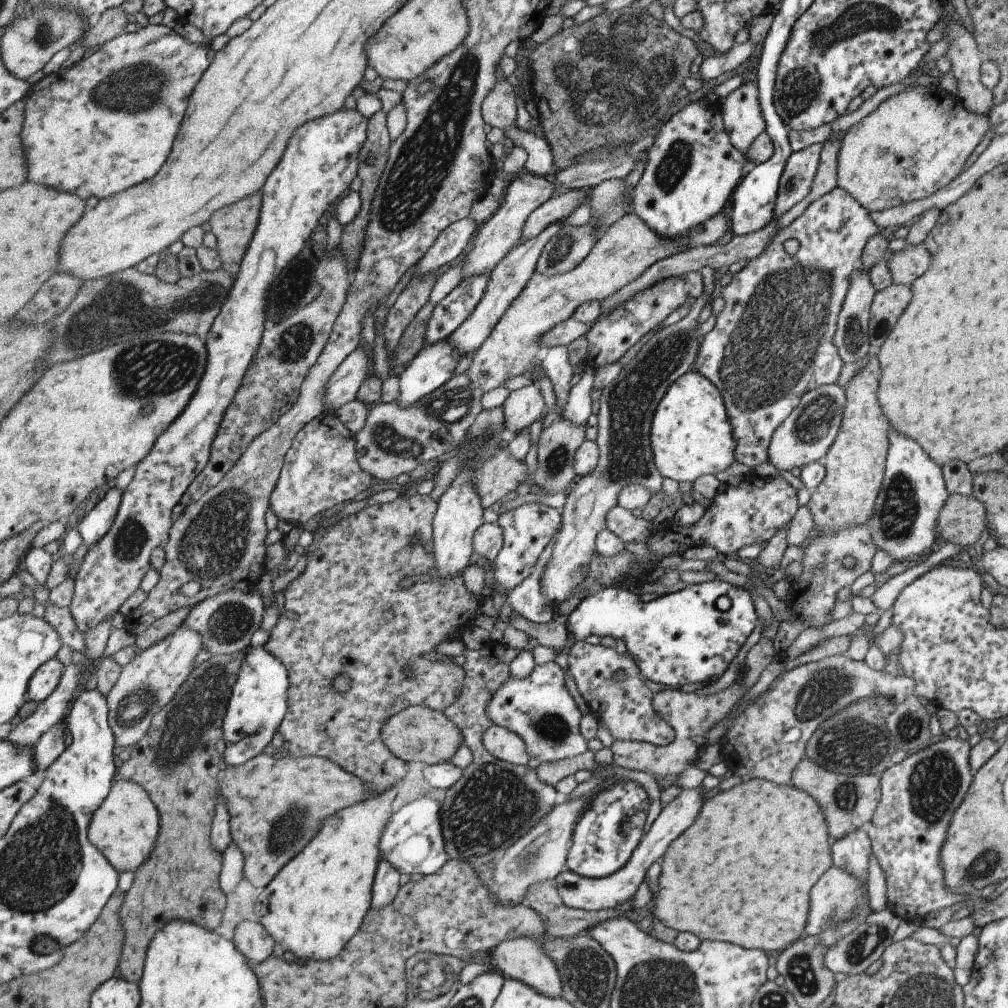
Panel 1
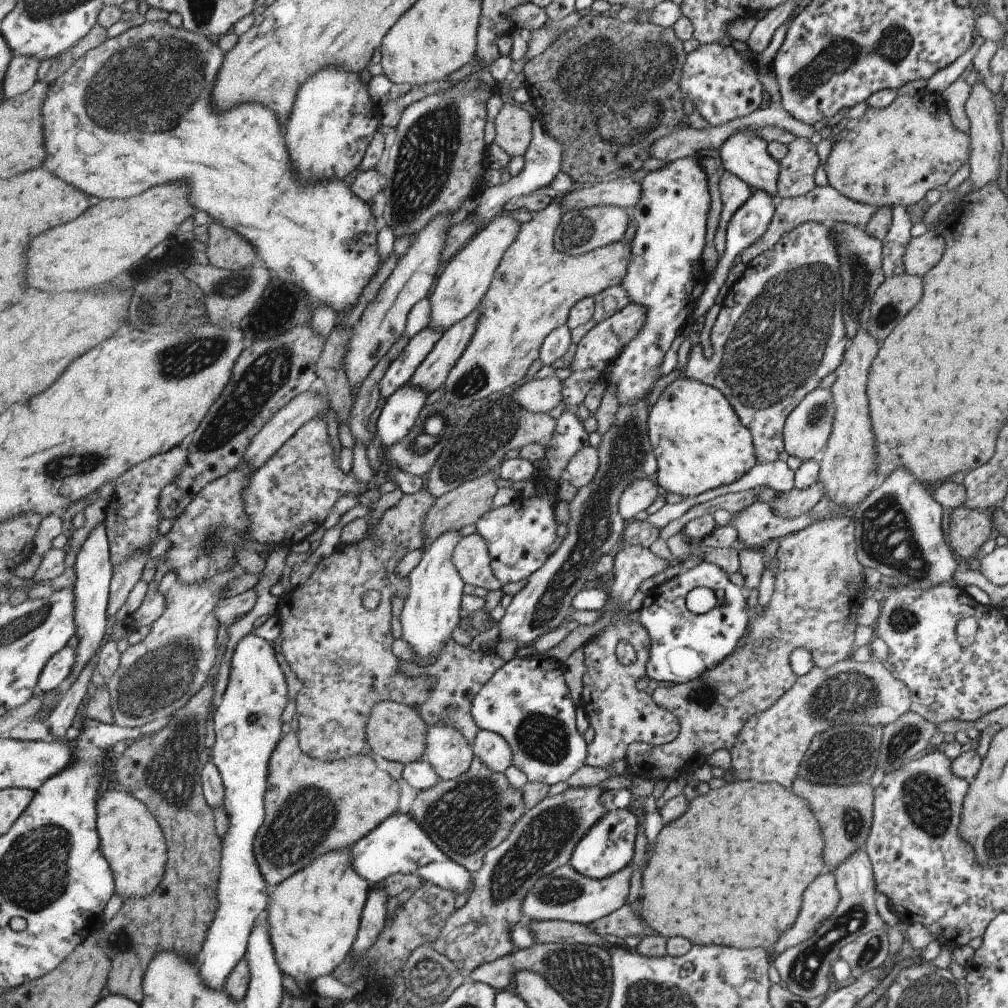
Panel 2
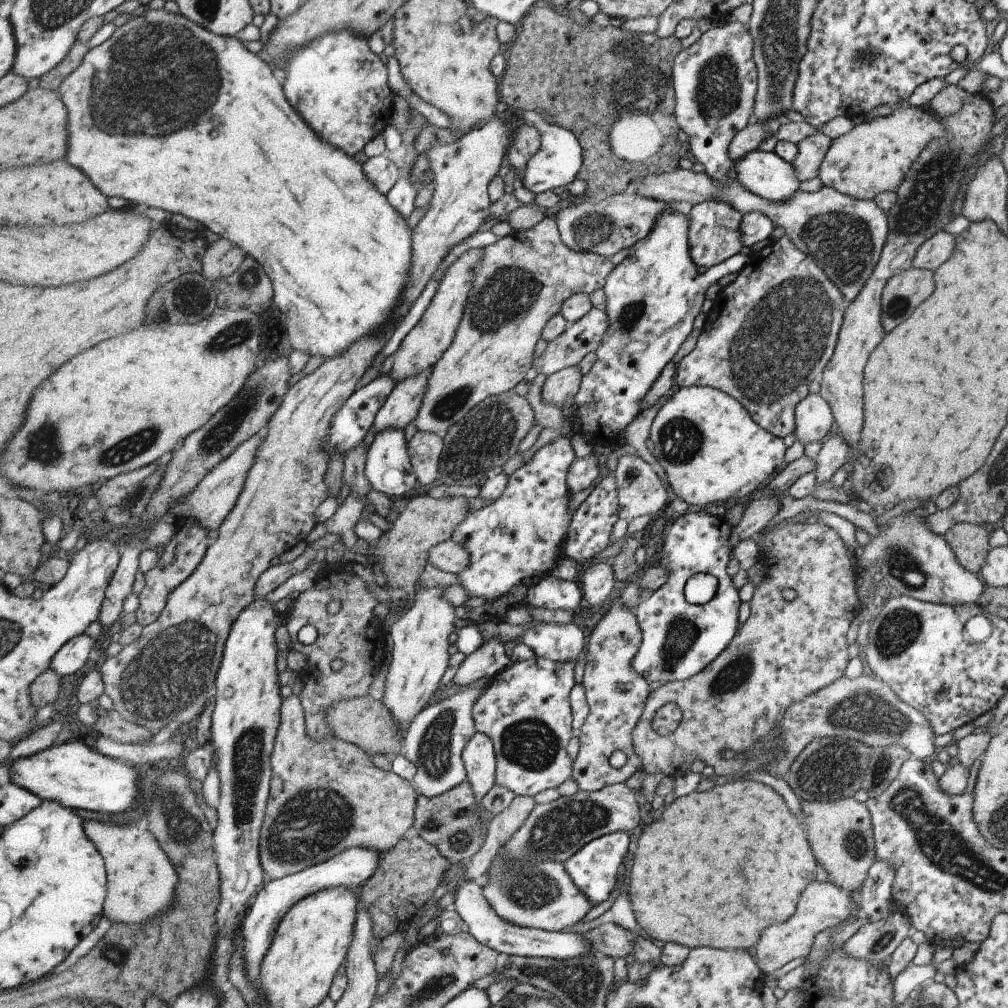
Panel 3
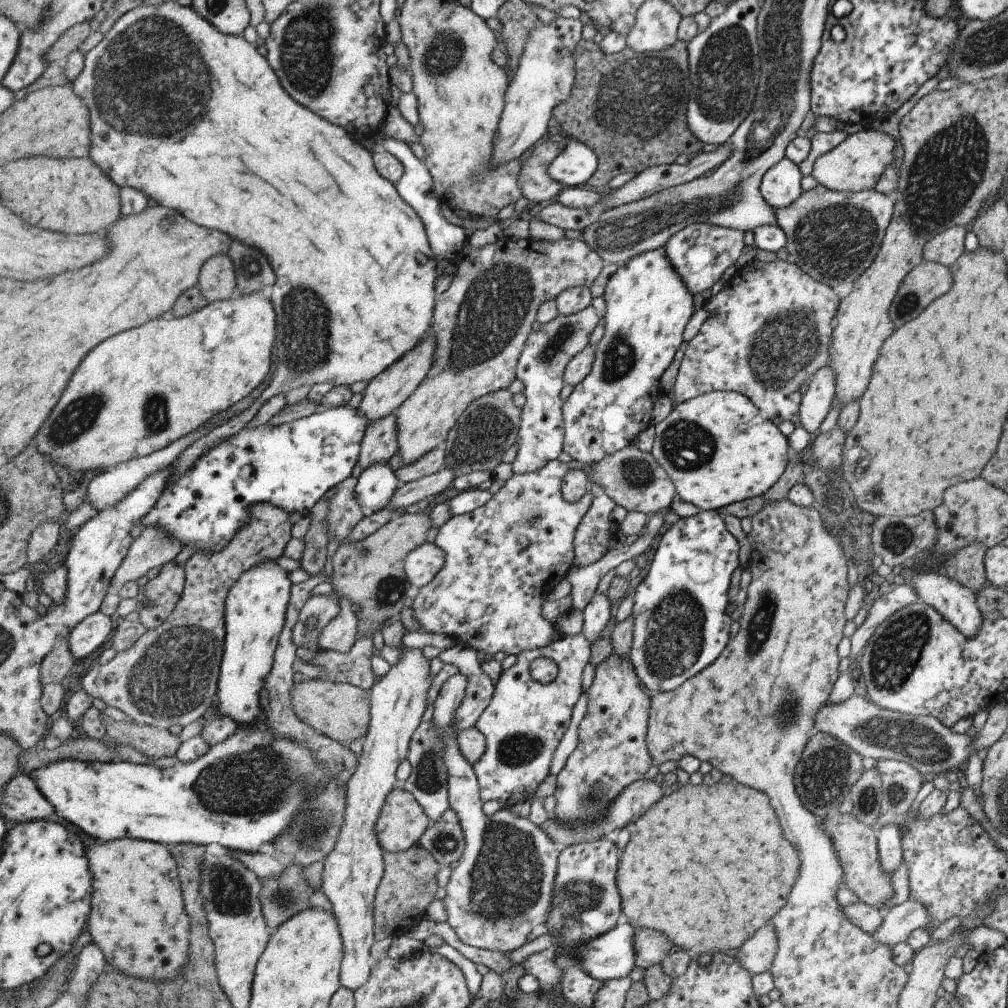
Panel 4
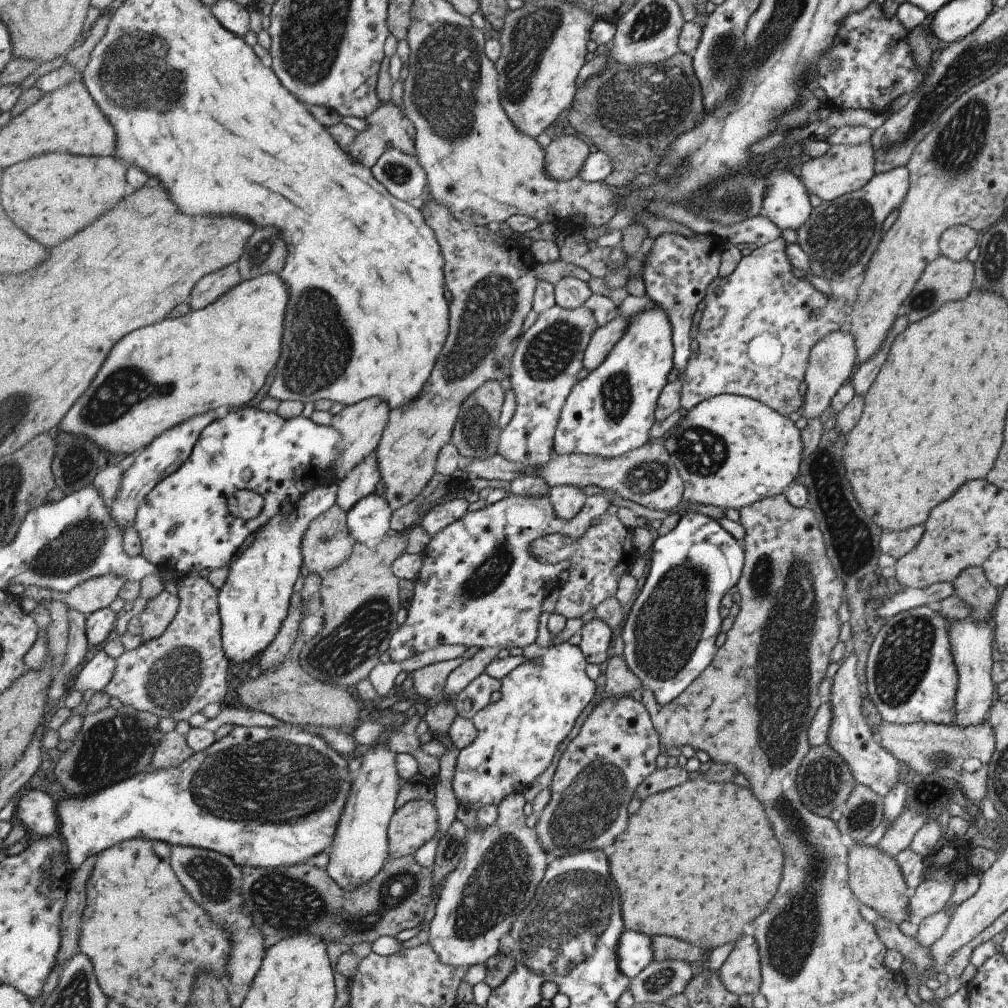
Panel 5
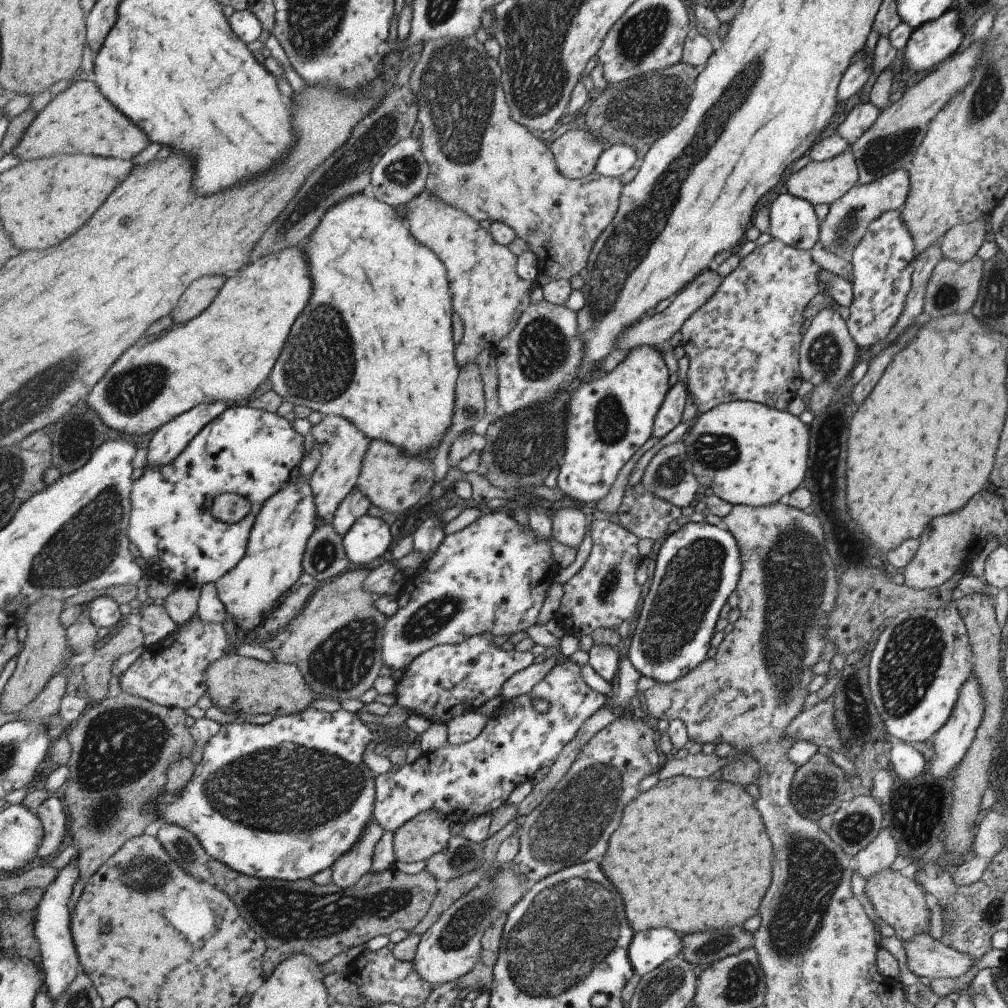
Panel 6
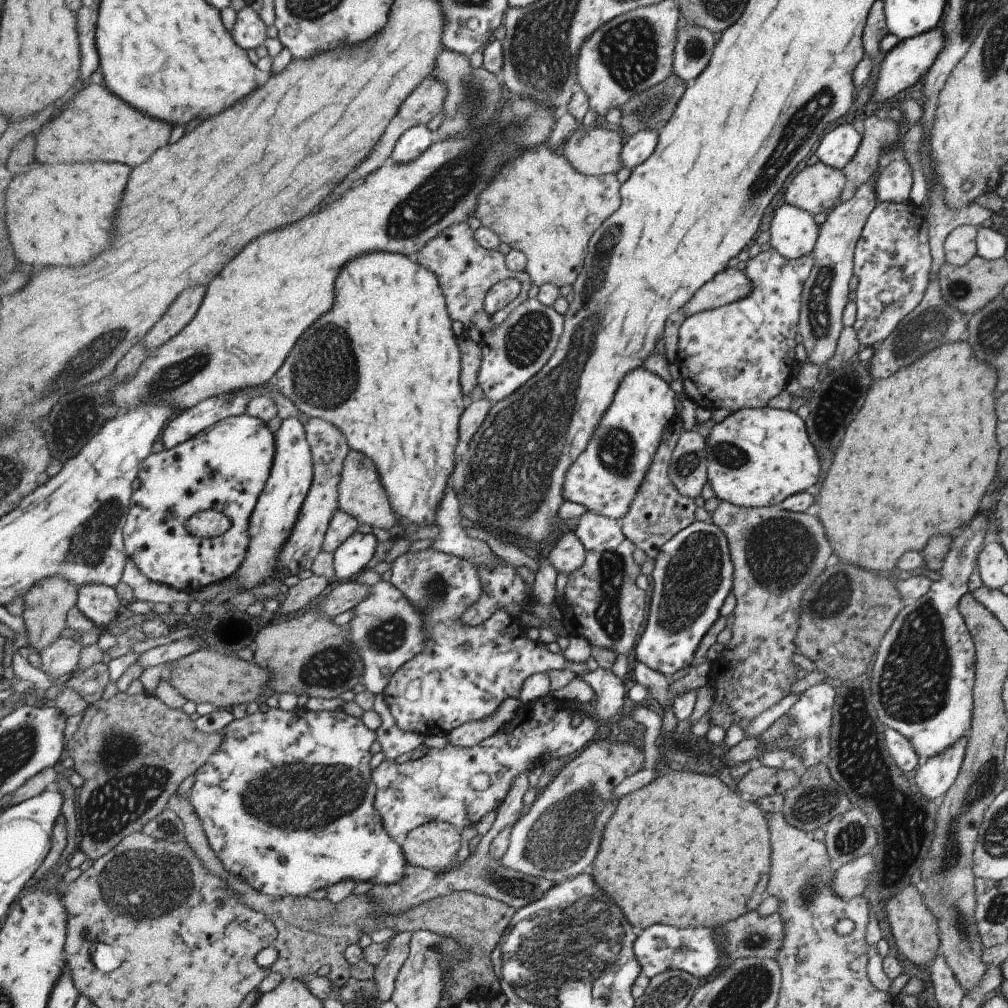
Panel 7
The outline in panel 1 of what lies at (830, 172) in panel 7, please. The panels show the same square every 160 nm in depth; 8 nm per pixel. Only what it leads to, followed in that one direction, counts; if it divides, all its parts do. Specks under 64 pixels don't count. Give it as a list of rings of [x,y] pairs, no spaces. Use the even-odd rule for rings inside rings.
[[[935,84],[928,86],[913,86],[910,90],[887,97],[870,113],[862,117],[857,123],[852,124],[841,139],[841,144],[838,150],[837,166],[836,166],[836,186],[843,189],[853,200],[857,201],[859,206],[865,210],[876,211],[877,213],[883,209],[896,207],[901,203],[910,203],[919,198],[927,198],[931,196],[936,190],[942,189],[946,184],[949,184],[961,171],[967,156],[975,150],[975,146],[981,142],[981,138],[985,136],[985,132],[989,130],[988,115],[973,114],[969,112],[963,105],[959,98],[955,95],[950,95],[944,90],[941,90]]]

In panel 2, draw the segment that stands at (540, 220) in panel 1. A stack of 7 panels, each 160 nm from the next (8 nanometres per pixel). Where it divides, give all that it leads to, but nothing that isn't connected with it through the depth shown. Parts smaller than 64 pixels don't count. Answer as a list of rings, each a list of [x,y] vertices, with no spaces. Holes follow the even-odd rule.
[[[627,176],[591,185],[575,184],[567,194],[559,196],[558,200],[563,214],[609,205],[633,210],[641,195],[642,181],[635,182],[631,176]]]

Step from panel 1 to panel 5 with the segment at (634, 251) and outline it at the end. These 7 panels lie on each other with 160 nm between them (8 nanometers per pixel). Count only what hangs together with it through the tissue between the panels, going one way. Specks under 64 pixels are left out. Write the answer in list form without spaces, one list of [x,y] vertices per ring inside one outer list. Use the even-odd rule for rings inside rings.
[[[433,198],[424,204],[421,212],[427,224],[435,230],[446,260],[447,287],[452,296],[451,334],[447,338],[447,344],[443,346],[442,357],[435,366],[435,372],[431,374],[431,380],[423,390],[423,396],[419,398],[419,402],[413,402],[411,406],[392,410],[382,441],[375,450],[385,488],[385,498],[394,512],[410,502],[415,502],[415,496],[437,473],[437,458],[443,446],[452,440],[459,414],[462,414],[463,402],[466,402],[467,398],[470,398],[471,394],[474,394],[475,390],[481,388],[485,382],[510,379],[511,362],[524,334],[523,324],[529,312],[534,310],[535,290],[538,289],[539,282],[547,280],[555,285],[567,276],[578,277],[584,282],[589,282],[593,278],[585,268],[571,264],[563,258],[557,262],[539,264],[531,257],[529,248],[525,248],[519,240],[513,237],[503,238],[501,234],[492,232],[489,228],[462,222],[449,206],[443,206],[443,202],[436,202]]]

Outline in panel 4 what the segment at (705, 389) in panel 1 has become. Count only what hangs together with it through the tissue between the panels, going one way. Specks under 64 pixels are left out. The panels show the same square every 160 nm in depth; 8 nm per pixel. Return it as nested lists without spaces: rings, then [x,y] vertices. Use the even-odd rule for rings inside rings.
[[[713,391],[674,405],[672,413],[655,426],[652,454],[674,480],[679,500],[700,510],[717,511],[748,498],[763,495],[784,474],[791,449],[786,436],[771,420],[761,418],[757,406],[741,394]]]

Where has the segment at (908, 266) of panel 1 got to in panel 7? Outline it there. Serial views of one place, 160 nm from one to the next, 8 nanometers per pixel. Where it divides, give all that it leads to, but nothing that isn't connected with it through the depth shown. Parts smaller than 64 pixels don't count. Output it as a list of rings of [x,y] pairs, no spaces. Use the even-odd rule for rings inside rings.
[[[959,225],[945,237],[945,260],[953,266],[963,266],[976,254],[976,228],[972,225]]]

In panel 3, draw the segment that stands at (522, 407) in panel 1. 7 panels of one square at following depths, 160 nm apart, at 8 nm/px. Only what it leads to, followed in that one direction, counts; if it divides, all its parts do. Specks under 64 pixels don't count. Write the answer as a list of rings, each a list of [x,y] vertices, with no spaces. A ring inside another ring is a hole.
[[[578,366],[567,367],[547,376],[542,386],[541,398],[547,405],[561,407],[569,398],[576,398],[584,375]]]

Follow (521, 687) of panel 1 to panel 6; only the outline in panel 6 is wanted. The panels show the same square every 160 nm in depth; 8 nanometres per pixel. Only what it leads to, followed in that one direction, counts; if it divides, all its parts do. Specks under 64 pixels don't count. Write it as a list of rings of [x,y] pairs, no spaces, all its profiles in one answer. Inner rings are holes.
[[[568,657],[535,685],[531,695],[548,702],[546,713],[537,712],[529,696],[508,699],[491,714],[485,730],[475,740],[423,753],[413,763],[378,775],[374,816],[381,826],[395,832],[431,809],[458,822],[495,812],[499,806],[509,803],[518,786],[531,781],[541,766],[553,766],[562,750],[578,736],[579,729],[610,698],[589,686],[582,667]]]

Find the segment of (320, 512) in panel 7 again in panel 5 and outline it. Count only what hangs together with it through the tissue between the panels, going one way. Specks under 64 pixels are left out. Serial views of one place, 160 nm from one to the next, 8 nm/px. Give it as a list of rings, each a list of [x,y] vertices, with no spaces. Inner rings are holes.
[[[367,398],[366,401],[344,407],[332,417],[330,425],[335,426],[339,434],[343,434],[343,446],[339,446],[339,459],[335,462],[335,469],[331,470],[331,476],[335,474],[337,483],[343,482],[347,474],[351,474],[351,470],[357,469],[375,452],[390,422],[391,412],[381,398]]]

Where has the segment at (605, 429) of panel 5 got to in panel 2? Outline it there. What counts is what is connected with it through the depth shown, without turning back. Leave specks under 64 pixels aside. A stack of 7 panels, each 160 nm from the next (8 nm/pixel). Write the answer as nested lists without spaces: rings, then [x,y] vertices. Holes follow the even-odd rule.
[[[696,152],[694,155],[670,161],[642,178],[642,195],[633,208],[637,233],[632,242],[632,261],[621,285],[629,291],[634,303],[648,308],[648,321],[611,368],[602,375],[605,384],[608,385],[610,382],[617,384],[616,398],[619,404],[638,401],[638,398],[646,397],[646,394],[651,392],[661,376],[659,367],[667,350],[671,350],[675,336],[692,318],[697,296],[702,294],[703,272],[699,270],[699,266],[693,266],[693,262],[699,258],[703,250],[705,218],[709,210],[709,190],[697,157],[699,156]]]

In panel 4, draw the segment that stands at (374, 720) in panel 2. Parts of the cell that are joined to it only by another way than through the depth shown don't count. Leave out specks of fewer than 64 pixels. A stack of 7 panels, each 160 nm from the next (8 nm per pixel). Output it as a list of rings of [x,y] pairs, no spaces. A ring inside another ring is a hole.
[[[307,678],[293,686],[291,704],[295,714],[320,733],[335,739],[344,745],[351,744],[357,738],[364,739],[370,729],[372,700],[370,691],[361,690],[347,683],[333,683],[329,680]]]

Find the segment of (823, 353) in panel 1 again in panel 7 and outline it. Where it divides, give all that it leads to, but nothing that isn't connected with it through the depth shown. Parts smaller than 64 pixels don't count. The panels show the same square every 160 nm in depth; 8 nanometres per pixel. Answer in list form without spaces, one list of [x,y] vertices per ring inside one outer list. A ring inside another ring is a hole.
[[[771,247],[768,250],[759,251],[753,258],[748,258],[745,261],[745,268],[741,271],[743,275],[747,277],[747,280],[749,280],[749,292],[743,296],[739,302],[727,304],[727,306],[718,307],[717,309],[709,309],[700,313],[695,313],[694,315],[685,318],[679,329],[678,349],[675,358],[679,364],[680,377],[682,379],[685,395],[697,407],[700,406],[709,411],[723,408],[723,410],[728,410],[730,413],[737,409],[765,407],[772,397],[775,398],[775,396],[783,390],[784,386],[787,384],[787,380],[795,377],[799,362],[795,360],[793,353],[793,348],[796,345],[793,338],[795,338],[795,333],[797,333],[798,328],[797,323],[800,311],[802,284],[808,277],[811,267],[812,258],[809,255],[788,259],[781,256],[777,250],[772,249]]]

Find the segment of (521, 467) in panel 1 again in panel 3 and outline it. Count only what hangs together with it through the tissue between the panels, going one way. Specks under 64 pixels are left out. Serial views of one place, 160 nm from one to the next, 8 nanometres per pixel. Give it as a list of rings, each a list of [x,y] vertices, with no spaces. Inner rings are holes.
[[[419,492],[413,494],[409,504],[401,511],[391,530],[379,538],[375,563],[383,565],[382,571],[390,587],[389,592],[403,588],[409,595],[416,592],[417,580],[427,568],[430,550],[439,543],[448,541],[454,532],[467,520],[471,498],[465,496],[433,499]]]

